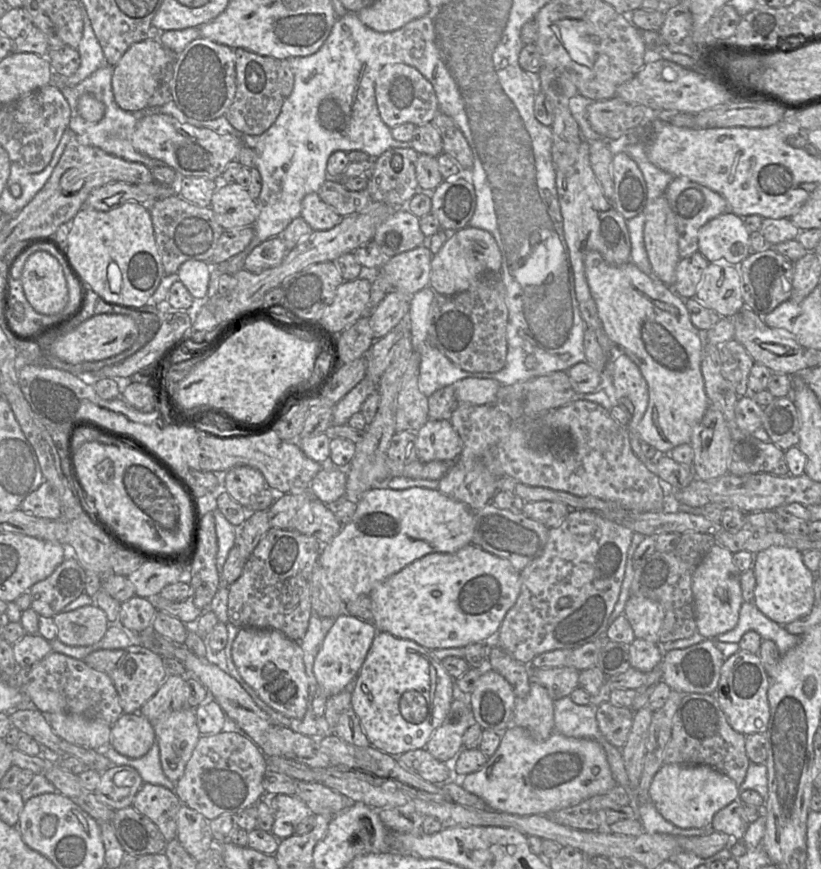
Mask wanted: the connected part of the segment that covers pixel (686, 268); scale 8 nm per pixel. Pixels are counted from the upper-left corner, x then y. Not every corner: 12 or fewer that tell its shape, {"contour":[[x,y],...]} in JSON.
{"contour":[[698,251],[680,259],[671,289],[695,296],[710,262]]}

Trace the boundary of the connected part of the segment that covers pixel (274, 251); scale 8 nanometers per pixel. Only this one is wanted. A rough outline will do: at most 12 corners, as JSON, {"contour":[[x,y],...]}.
{"contour":[[270,238],[247,256],[244,270],[261,273],[279,265],[287,247]]}

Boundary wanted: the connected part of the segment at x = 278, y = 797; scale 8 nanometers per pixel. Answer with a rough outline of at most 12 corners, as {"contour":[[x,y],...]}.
{"contour":[[296,795],[268,798],[272,834],[279,840],[295,835],[311,811]]}

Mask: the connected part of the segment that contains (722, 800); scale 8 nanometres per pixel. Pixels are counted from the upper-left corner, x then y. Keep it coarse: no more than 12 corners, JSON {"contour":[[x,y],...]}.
{"contour":[[663,764],[648,791],[679,828],[709,828],[739,799],[708,765]]}

